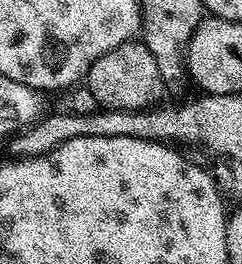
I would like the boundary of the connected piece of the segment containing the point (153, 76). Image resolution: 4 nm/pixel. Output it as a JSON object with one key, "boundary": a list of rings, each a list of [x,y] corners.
{"boundary":[[[138,39],[127,40],[121,46],[101,54],[97,62],[87,71],[85,85],[96,100],[96,105],[117,110],[137,110],[150,108],[160,103],[165,81],[157,70],[157,58]]]}

